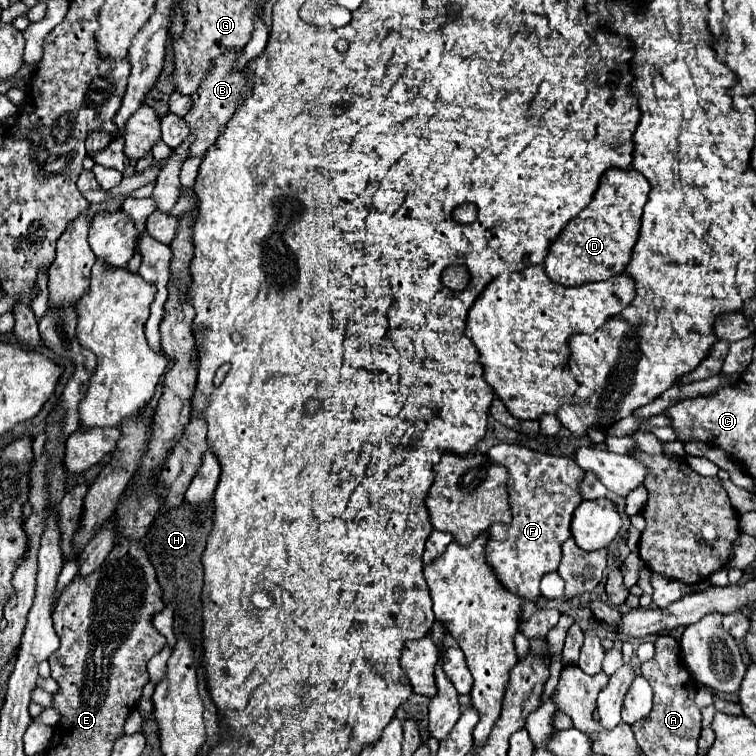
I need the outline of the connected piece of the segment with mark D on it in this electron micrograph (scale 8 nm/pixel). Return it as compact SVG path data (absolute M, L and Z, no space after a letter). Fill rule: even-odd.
M608 169L600 179L590 205L564 227L544 261L546 275L564 287L610 279L626 269L638 241L642 209L648 201L650 183L638 171Z

